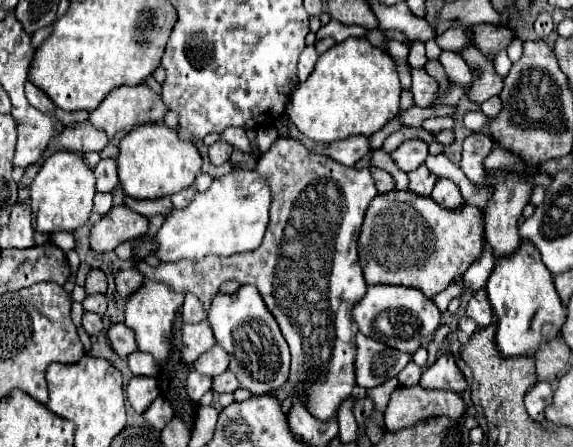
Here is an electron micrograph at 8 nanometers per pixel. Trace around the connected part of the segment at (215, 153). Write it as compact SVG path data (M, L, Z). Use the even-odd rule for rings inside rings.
M218 140L218 142L214 142L214 144L210 146L210 162L212 162L214 166L222 166L224 162L230 160L232 150L234 150L234 146L228 144L226 140Z

